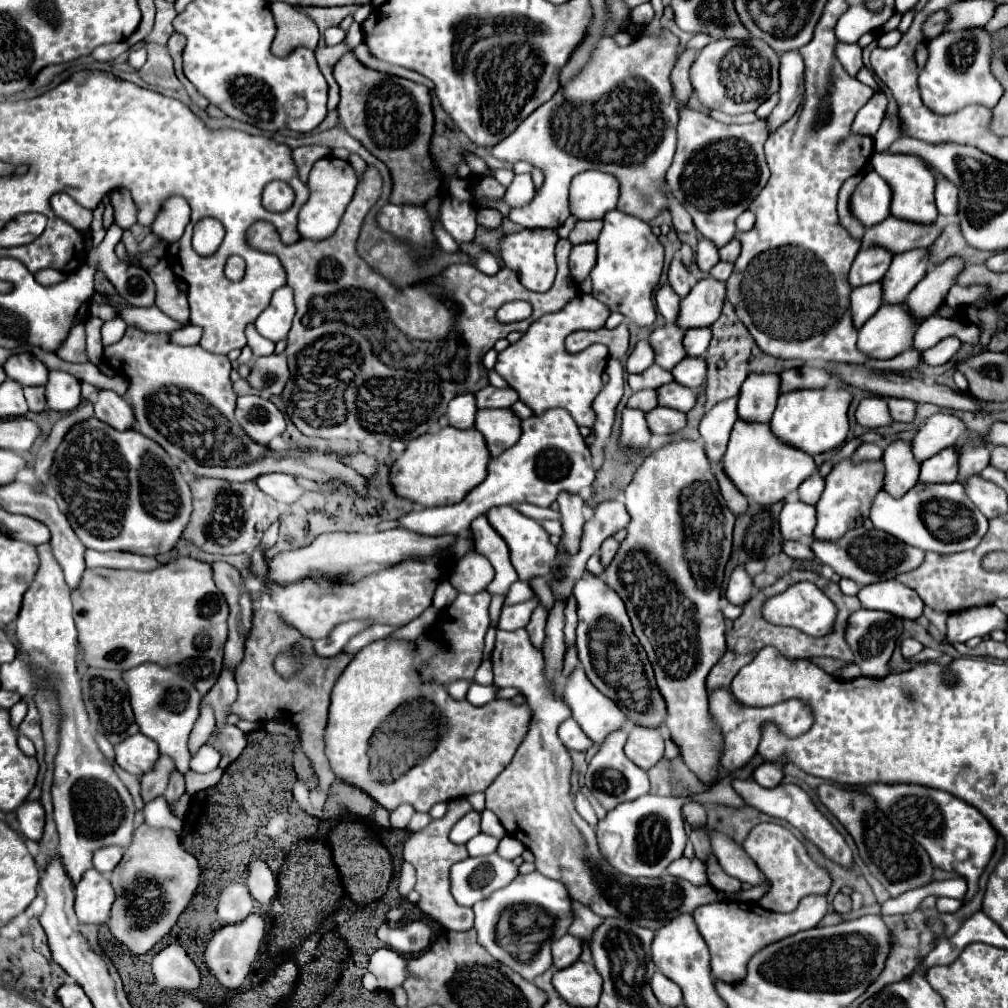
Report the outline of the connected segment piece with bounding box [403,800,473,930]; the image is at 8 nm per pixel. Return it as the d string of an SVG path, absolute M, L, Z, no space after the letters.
M451 800L449 802L449 810L443 818L439 820L433 820L427 828L419 830L419 832L413 832L407 842L405 842L405 848L403 848L403 858L407 862L411 862L417 870L417 886L415 890L421 894L417 906L429 914L433 920L437 920L439 924L443 924L445 928L449 930L471 930L473 928L473 910L471 908L465 908L465 906L459 906L455 900L453 900L453 894L451 894L451 884L449 884L449 870L455 862L461 862L465 860L469 854L467 854L467 848L465 846L459 846L459 844L453 844L449 840L449 830L453 828L453 824L465 816L467 812L471 812L471 804L465 802L465 800Z

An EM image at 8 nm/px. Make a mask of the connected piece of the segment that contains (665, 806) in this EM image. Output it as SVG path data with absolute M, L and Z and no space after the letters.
M645 794L637 800L621 802L615 810L607 812L597 826L597 840L609 864L631 878L661 876L673 860L683 856L683 846L687 844L681 804L683 798L679 796Z

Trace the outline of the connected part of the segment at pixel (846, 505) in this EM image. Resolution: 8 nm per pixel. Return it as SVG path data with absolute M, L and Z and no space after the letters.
M845 458L833 466L829 476L825 478L827 486L817 502L817 526L813 536L815 538L841 538L845 530L861 526L869 518L869 508L873 504L875 494L883 488L883 478L885 478L885 466L881 460L863 460L855 462L853 458Z

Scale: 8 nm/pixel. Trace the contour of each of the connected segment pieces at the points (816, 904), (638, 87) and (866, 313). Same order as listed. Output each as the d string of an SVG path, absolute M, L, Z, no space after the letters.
M809 894L799 902L797 910L789 914L763 910L755 902L713 902L699 906L693 912L693 918L703 940L709 944L713 976L725 982L741 982L741 978L745 978L747 974L747 962L757 950L785 936L815 928L817 922L825 916L825 912L827 912L827 896Z
M661 30L659 36L639 36L631 46L617 46L613 38L601 38L591 62L579 72L567 86L559 88L555 98L539 106L527 120L523 120L515 132L497 142L491 154L503 162L515 164L527 160L543 170L545 182L535 192L533 200L525 206L513 208L509 218L523 228L559 228L571 216L569 210L569 184L575 174L585 170L607 172L621 184L619 210L633 214L645 222L657 218L667 210L665 196L665 172L671 166L677 142L677 98L669 74L677 62L677 36L669 30Z
M881 282L857 286L851 292L851 312L855 326L859 328L865 320L869 320L883 304L883 292L881 292Z

